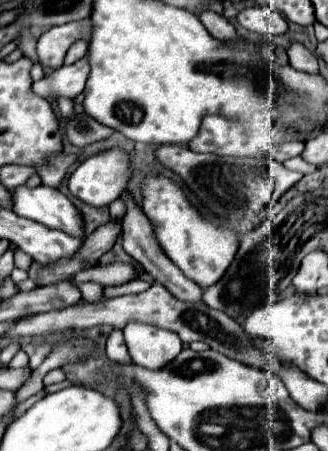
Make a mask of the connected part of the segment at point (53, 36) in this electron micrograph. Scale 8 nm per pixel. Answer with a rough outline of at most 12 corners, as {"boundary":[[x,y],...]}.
{"boundary":[[90,20],[52,26],[36,44],[40,64],[60,68],[70,44],[88,38]]}

